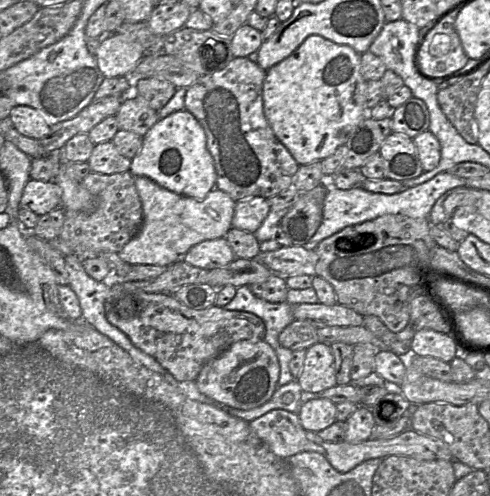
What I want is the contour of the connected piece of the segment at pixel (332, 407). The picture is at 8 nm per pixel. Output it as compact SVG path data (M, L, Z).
M312 399L302 403L297 413L302 426L313 432L319 432L337 421L336 404L328 399Z

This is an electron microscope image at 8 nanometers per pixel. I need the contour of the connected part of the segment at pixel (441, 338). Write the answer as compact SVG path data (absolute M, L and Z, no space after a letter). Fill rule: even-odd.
M422 329L416 332L411 343L411 355L433 357L450 363L461 353L449 334Z

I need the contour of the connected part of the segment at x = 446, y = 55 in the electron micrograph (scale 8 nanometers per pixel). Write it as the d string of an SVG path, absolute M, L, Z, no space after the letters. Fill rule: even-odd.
M457 13L447 15L419 43L416 63L426 77L443 77L468 68L468 57L455 30Z

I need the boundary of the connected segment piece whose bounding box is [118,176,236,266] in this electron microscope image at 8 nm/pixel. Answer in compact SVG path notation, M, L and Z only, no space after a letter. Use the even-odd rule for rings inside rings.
M146 176L135 177L135 186L142 203L143 224L138 234L118 253L126 264L170 266L184 261L188 251L195 245L205 240L225 237L232 228L236 201L222 190L215 188L203 200L198 200L163 188Z

